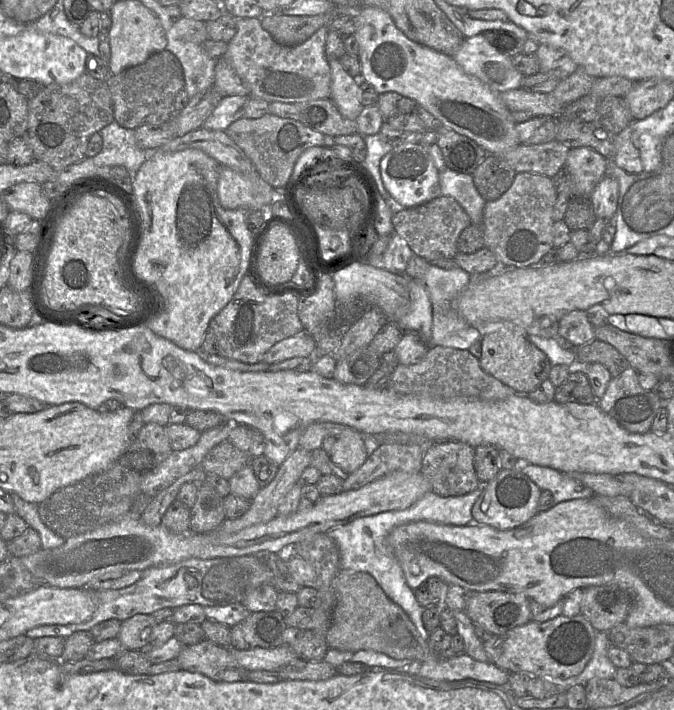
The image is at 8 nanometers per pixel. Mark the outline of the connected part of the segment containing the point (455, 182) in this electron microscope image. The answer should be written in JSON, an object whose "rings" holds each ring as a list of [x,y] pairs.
{"rings":[[[447,168],[439,172],[439,185],[441,195],[454,198],[468,214],[472,224],[482,226],[486,201],[476,189],[471,175]]]}

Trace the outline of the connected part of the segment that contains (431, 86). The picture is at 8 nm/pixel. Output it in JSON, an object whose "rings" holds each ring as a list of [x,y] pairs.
{"rings":[[[360,7],[356,14],[358,29],[354,35],[360,49],[361,79],[372,85],[379,95],[396,92],[416,101],[444,127],[473,140],[487,154],[502,154],[520,144],[516,123],[499,92],[494,91],[478,78],[465,73],[453,57],[410,40],[396,27],[392,17],[384,10],[378,7]]]}

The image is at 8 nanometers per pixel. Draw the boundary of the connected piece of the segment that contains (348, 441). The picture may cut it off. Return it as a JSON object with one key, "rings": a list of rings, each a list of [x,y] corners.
{"rings":[[[346,428],[330,451],[331,460],[348,474],[356,471],[366,461],[368,454],[364,434],[353,428]]]}

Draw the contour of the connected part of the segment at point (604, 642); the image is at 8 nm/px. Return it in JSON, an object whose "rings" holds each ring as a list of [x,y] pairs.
{"rings":[[[597,631],[593,654],[583,671],[566,680],[554,682],[563,685],[563,692],[566,693],[567,689],[571,686],[577,684],[585,686],[589,680],[595,677],[613,678],[617,667],[607,656],[609,646],[610,640],[608,638],[608,632]]]}

